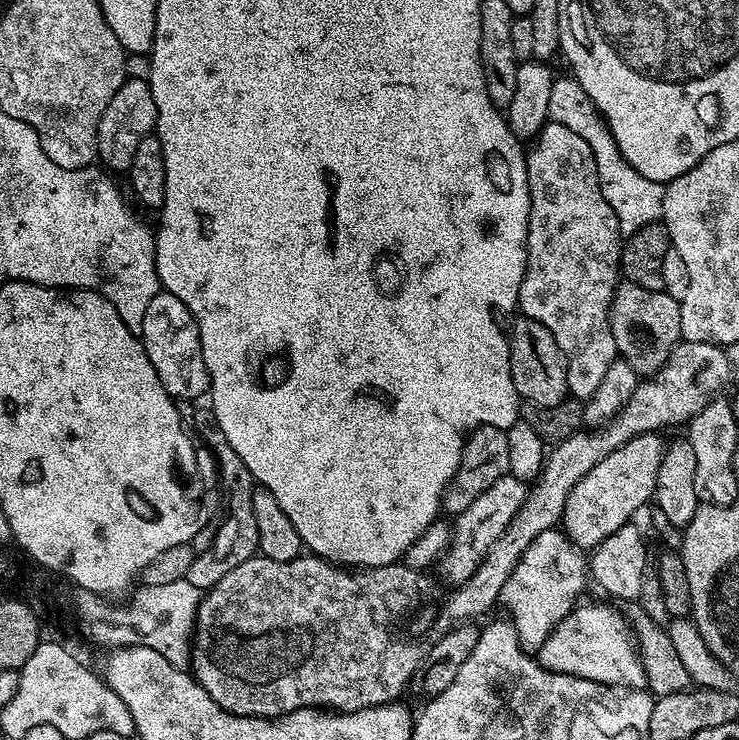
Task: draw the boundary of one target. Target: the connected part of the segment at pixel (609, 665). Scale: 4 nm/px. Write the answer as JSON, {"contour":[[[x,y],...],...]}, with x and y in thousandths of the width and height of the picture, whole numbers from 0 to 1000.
{"contour":[[[790,816],[774,823],[750,846],[750,851],[731,874],[731,899],[746,908],[793,916],[811,924],[832,924],[842,930],[870,931],[877,918],[871,896],[855,858],[854,847],[844,836],[843,826],[821,822],[817,816]]]}

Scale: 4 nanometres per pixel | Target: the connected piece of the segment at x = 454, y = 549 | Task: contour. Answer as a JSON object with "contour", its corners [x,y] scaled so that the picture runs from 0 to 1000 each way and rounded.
{"contour":[[[690,641],[681,643],[674,646],[674,651],[668,651],[668,657],[663,657],[663,662],[647,668],[647,673],[641,673],[641,678],[631,684],[631,689],[614,699],[612,731],[593,758],[593,769],[608,784],[608,791],[628,789],[639,780],[641,770],[655,758],[655,750],[660,747],[663,738],[668,738],[668,732],[679,727],[685,711],[690,711],[696,695],[701,695],[716,664],[716,655],[710,650]]]}

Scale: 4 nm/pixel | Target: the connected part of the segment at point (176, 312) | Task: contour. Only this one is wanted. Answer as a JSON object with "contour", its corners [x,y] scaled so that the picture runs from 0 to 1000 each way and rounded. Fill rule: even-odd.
{"contour":[[[218,392],[214,399],[206,404],[203,414],[198,414],[198,430],[192,430],[188,455],[195,462],[195,472],[219,516],[219,522],[227,528],[227,534],[240,542],[260,541],[264,535],[271,535],[283,528],[284,515],[279,489],[273,484],[273,462],[268,451],[265,432],[257,424],[257,419],[241,403],[235,403],[227,395]]]}

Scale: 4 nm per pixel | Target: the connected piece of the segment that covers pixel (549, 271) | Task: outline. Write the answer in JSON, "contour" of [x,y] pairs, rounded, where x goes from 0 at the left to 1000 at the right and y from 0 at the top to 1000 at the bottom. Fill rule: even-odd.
{"contour":[[[743,165],[719,191],[717,199],[712,205],[717,262],[714,336],[701,416],[708,426],[716,427],[723,435],[733,435],[733,441],[750,451],[750,462],[755,462],[755,473],[760,473],[766,484],[769,528],[778,539],[793,543],[804,527],[815,522],[820,500],[825,500],[836,484],[823,420],[842,373],[839,307],[831,284],[825,284],[825,273],[820,273],[815,262],[815,251],[809,246],[809,224],[794,191],[782,186],[782,181],[777,181],[777,176],[767,170]]]}

